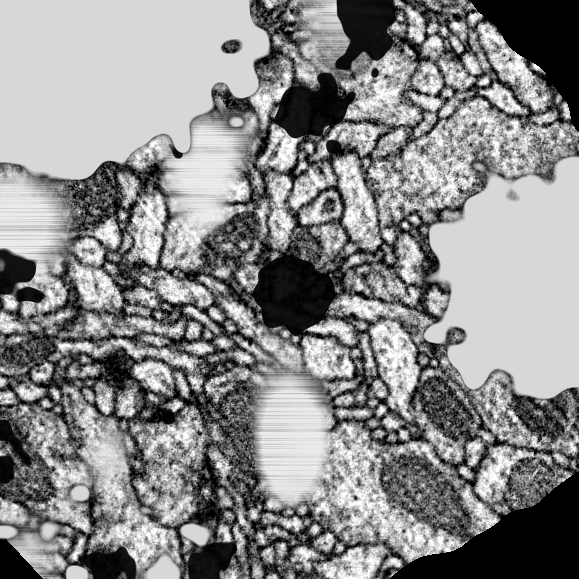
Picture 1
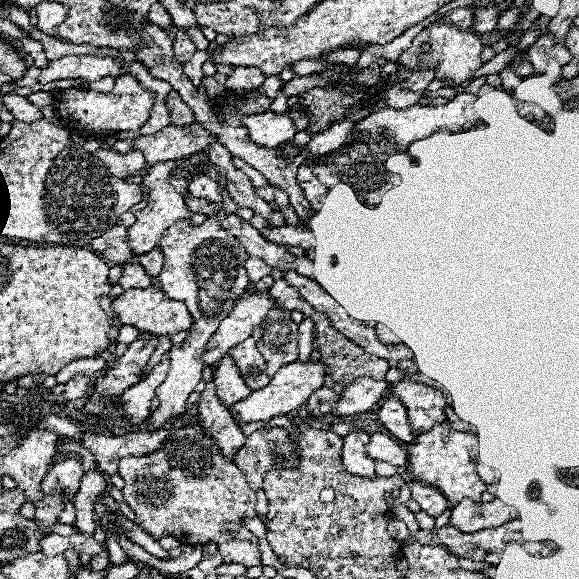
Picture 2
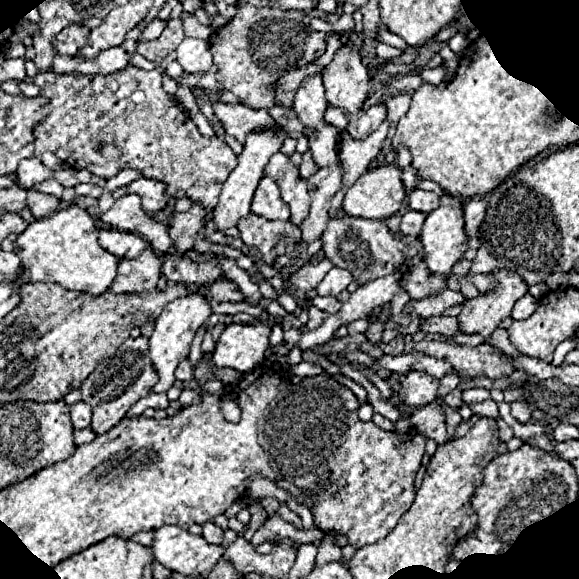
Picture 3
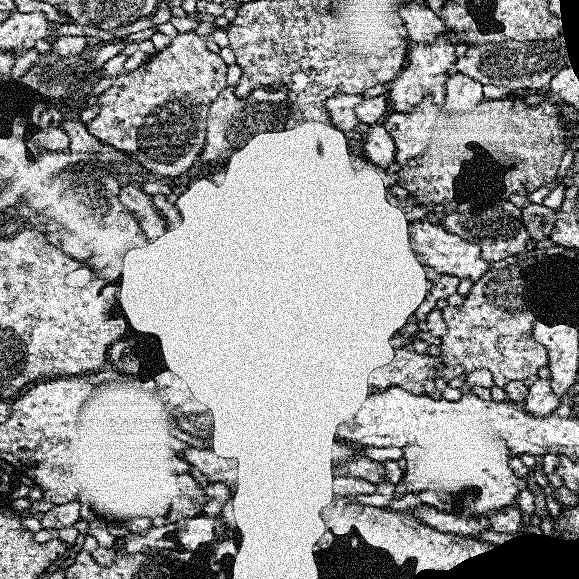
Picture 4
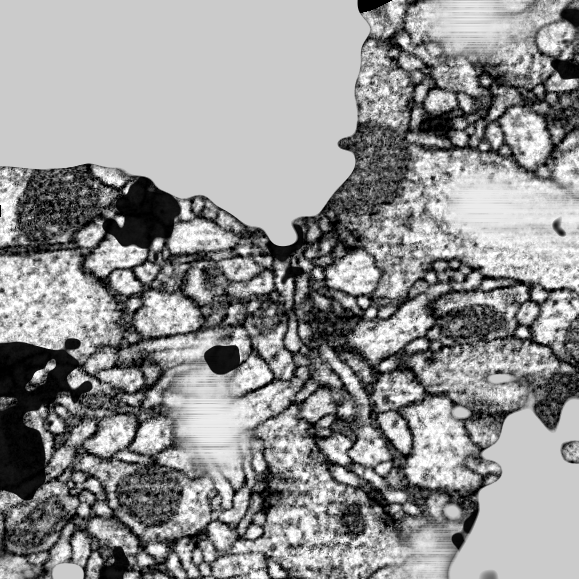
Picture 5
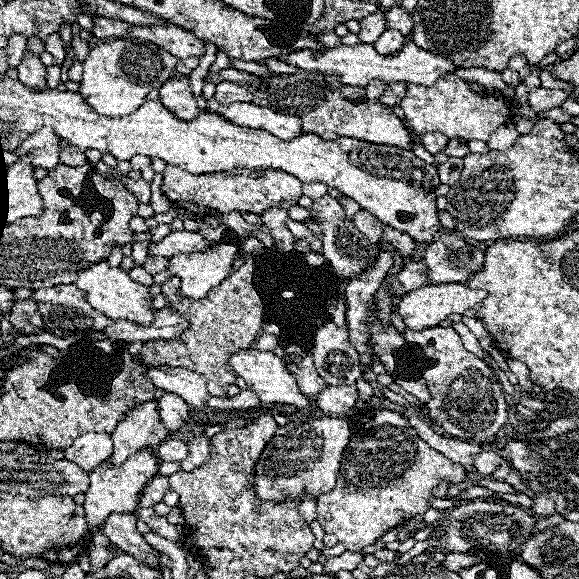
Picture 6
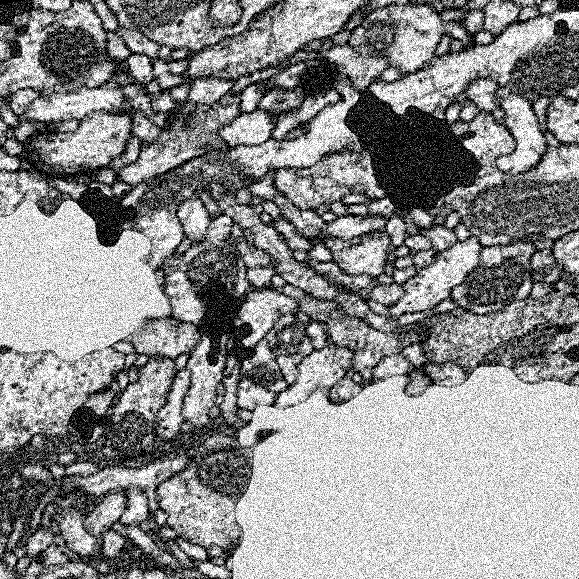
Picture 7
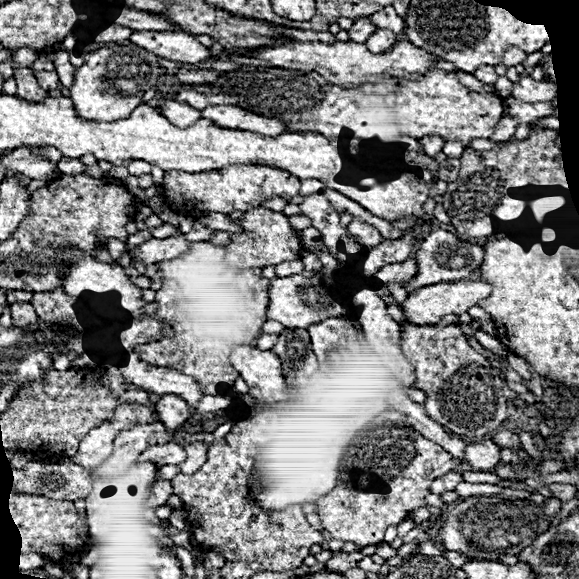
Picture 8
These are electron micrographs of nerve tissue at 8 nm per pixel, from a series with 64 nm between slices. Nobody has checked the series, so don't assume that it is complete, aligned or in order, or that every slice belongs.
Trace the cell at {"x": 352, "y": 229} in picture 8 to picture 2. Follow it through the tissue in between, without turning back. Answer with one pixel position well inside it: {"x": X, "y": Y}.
{"x": 203, "y": 187}

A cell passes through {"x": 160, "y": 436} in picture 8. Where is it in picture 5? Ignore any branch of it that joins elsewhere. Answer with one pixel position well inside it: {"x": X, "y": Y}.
{"x": 398, "y": 389}

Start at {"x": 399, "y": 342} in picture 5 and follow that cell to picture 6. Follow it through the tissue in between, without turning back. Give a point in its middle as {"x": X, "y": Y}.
{"x": 110, "y": 290}

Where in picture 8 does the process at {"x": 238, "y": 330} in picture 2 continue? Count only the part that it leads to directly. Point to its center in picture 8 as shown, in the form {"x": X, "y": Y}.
{"x": 299, "y": 302}

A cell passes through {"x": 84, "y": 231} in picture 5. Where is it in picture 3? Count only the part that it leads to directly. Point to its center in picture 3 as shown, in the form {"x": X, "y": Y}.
{"x": 474, "y": 211}

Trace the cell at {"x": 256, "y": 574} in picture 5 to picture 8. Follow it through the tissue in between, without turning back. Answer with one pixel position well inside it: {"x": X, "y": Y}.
{"x": 386, "y": 471}

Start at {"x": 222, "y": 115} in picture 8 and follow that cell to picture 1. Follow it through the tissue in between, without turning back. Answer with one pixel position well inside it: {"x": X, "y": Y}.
{"x": 151, "y": 375}

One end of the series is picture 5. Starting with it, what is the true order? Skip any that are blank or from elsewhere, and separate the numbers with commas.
5, 3, 1, 2, 7, 4, 6, 8

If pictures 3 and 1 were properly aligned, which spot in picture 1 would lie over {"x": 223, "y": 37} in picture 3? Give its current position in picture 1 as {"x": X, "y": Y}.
{"x": 399, "y": 53}

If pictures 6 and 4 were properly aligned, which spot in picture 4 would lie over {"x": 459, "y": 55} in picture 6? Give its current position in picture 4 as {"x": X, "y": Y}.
{"x": 159, "y": 550}

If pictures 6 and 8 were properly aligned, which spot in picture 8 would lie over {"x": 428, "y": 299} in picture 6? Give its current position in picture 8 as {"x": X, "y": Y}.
{"x": 428, "y": 296}

